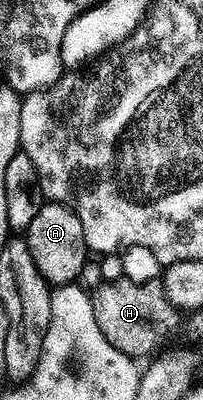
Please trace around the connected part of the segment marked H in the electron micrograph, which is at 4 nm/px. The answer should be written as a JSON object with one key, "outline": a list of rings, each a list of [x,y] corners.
{"outline":[[[127,276],[98,283],[91,294],[93,313],[109,343],[126,355],[139,357],[152,352],[173,330],[179,328],[179,310],[165,295],[159,278],[134,282]]]}

